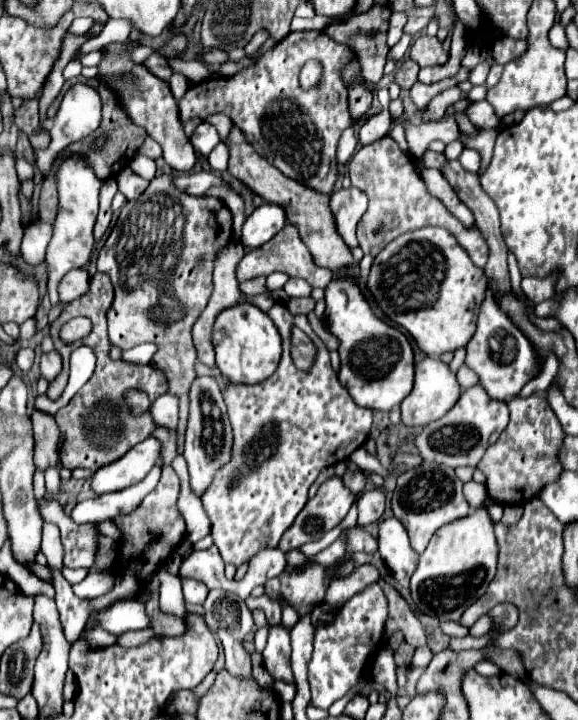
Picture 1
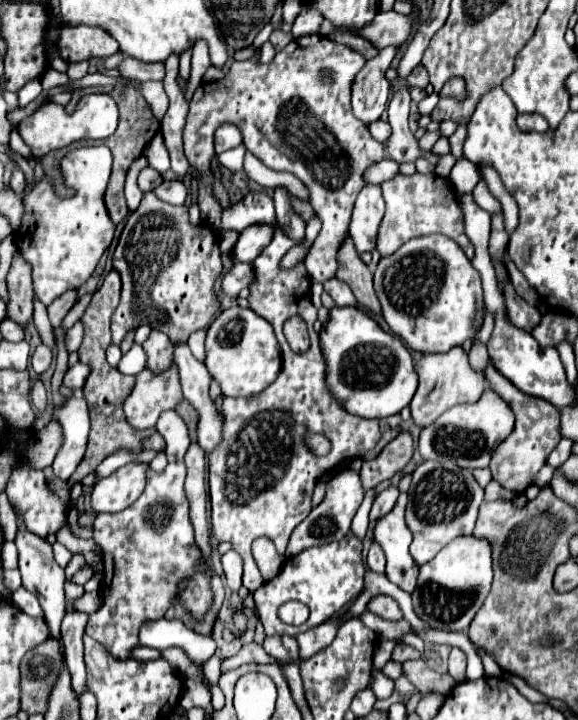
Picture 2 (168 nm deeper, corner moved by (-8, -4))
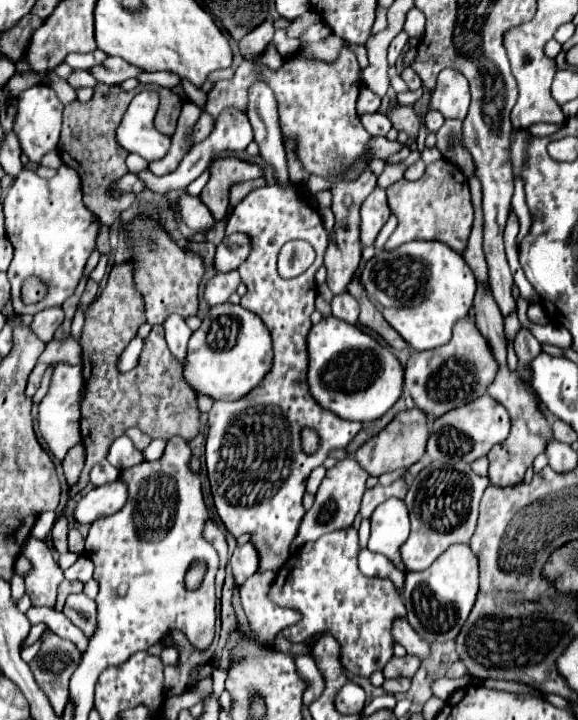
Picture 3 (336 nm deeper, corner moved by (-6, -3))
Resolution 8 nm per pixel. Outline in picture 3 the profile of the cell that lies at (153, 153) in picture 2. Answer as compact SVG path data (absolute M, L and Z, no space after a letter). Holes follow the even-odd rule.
M155 91L137 93L117 129L119 145L147 161L163 159L171 147L171 137L159 133L153 127L157 105L159 95Z

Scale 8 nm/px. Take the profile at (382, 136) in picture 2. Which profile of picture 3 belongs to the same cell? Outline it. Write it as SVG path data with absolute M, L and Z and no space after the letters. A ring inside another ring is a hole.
M383 113L363 115L363 117L361 117L361 123L363 123L363 127L365 127L373 137L377 137L377 135L383 135L383 137L385 137L385 135L393 129L389 117L383 115Z

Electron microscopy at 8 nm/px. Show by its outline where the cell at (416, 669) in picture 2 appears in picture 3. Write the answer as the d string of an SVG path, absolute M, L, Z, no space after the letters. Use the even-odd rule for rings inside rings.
M395 677L395 679L385 679L383 683L383 689L391 695L397 695L397 693L405 693L407 689L411 687L411 679L409 677Z

